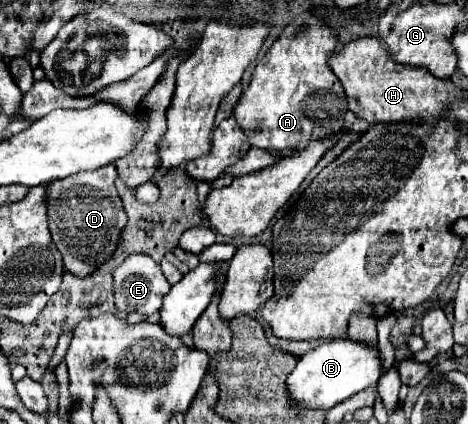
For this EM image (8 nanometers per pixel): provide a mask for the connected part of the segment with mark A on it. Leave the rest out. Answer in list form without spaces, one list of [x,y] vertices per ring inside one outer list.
[[[301,17],[293,19],[291,25],[285,27],[279,39],[269,47],[269,51],[257,63],[249,87],[243,91],[241,99],[233,109],[233,117],[247,135],[249,143],[253,147],[261,147],[275,153],[303,151],[311,141],[337,137],[345,123],[345,113],[347,113],[347,95],[343,91],[343,85],[327,65],[327,57],[333,51],[337,51],[335,33],[329,31],[329,27],[309,27],[305,35],[297,35],[297,23],[301,23]]]

